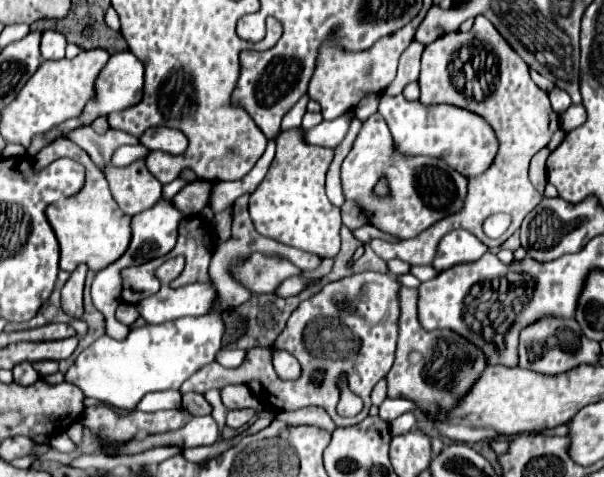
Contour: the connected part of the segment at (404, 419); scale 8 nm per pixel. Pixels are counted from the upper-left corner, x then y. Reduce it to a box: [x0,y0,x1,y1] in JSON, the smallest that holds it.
[391,412,417,436]

